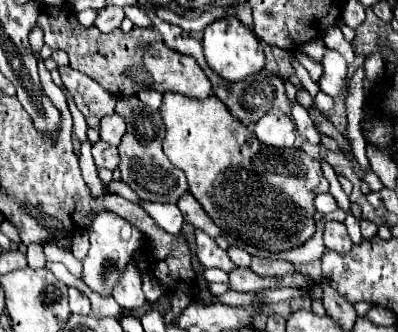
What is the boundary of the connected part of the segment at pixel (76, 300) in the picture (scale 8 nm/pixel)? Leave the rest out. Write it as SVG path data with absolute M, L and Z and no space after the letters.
M70 287L68 293L70 293L70 311L80 315L90 315L90 299L76 287Z

